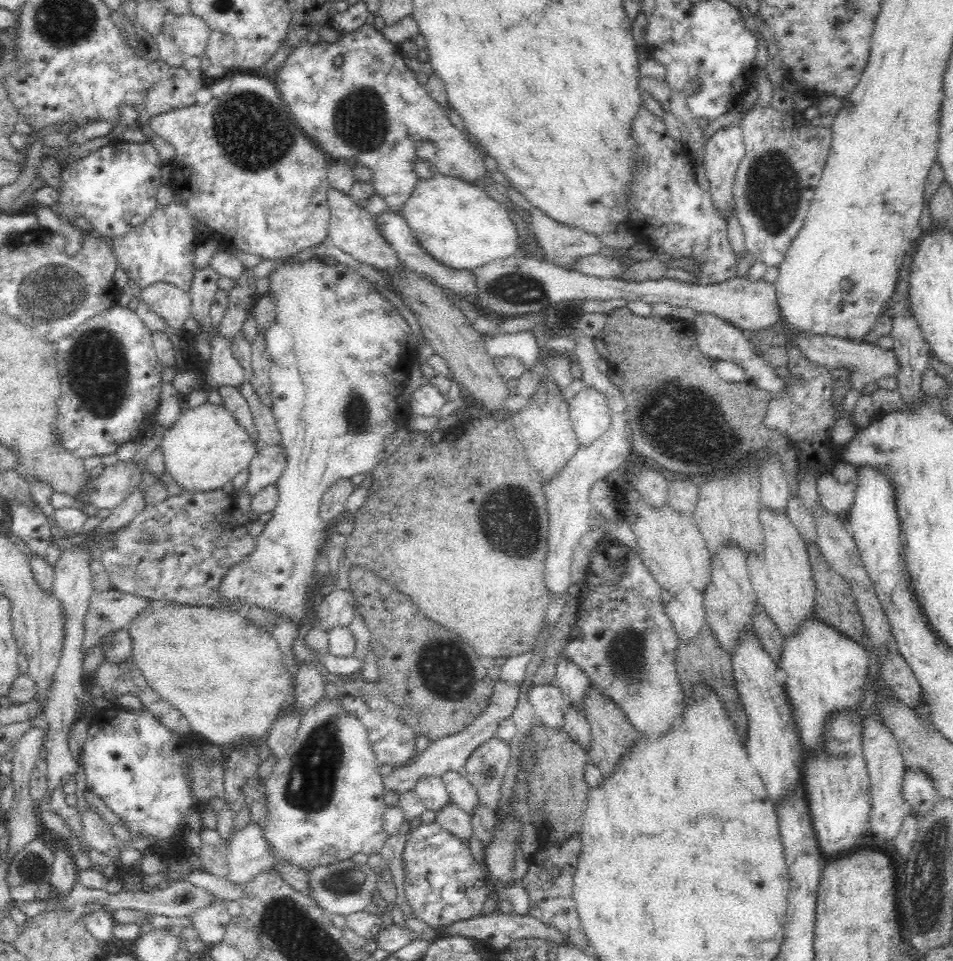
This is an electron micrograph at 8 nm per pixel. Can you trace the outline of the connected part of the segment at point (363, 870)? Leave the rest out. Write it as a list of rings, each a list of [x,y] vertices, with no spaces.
[[[351,857],[346,860],[316,866],[309,872],[309,895],[328,915],[348,917],[363,912],[373,902],[377,892],[378,873],[370,864],[356,864]]]

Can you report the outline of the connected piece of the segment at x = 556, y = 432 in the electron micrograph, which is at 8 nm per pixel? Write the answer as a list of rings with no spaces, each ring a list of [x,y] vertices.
[[[541,379],[536,390],[532,397],[528,397],[529,404],[524,409],[508,415],[508,419],[525,448],[530,466],[543,480],[550,480],[574,457],[581,444],[572,427],[569,402],[564,398],[564,391],[560,391],[556,386],[555,379],[554,381]]]

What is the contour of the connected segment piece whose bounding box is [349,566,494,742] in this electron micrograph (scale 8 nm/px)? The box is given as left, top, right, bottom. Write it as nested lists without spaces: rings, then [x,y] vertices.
[[[350,566],[349,584],[354,604],[358,606],[368,630],[371,632],[370,644],[376,655],[380,692],[395,705],[400,707],[402,716],[417,735],[424,734],[431,742],[452,736],[463,731],[476,720],[480,712],[490,702],[494,681],[488,673],[488,666],[483,658],[478,658],[472,646],[468,646],[456,632],[427,619],[410,599],[402,592],[384,581],[380,575],[364,567]]]

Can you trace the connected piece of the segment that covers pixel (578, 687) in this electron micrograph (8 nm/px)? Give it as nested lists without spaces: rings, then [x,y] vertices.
[[[559,656],[556,664],[556,685],[563,692],[569,704],[583,704],[584,694],[588,688],[589,679],[584,671],[577,665]]]

